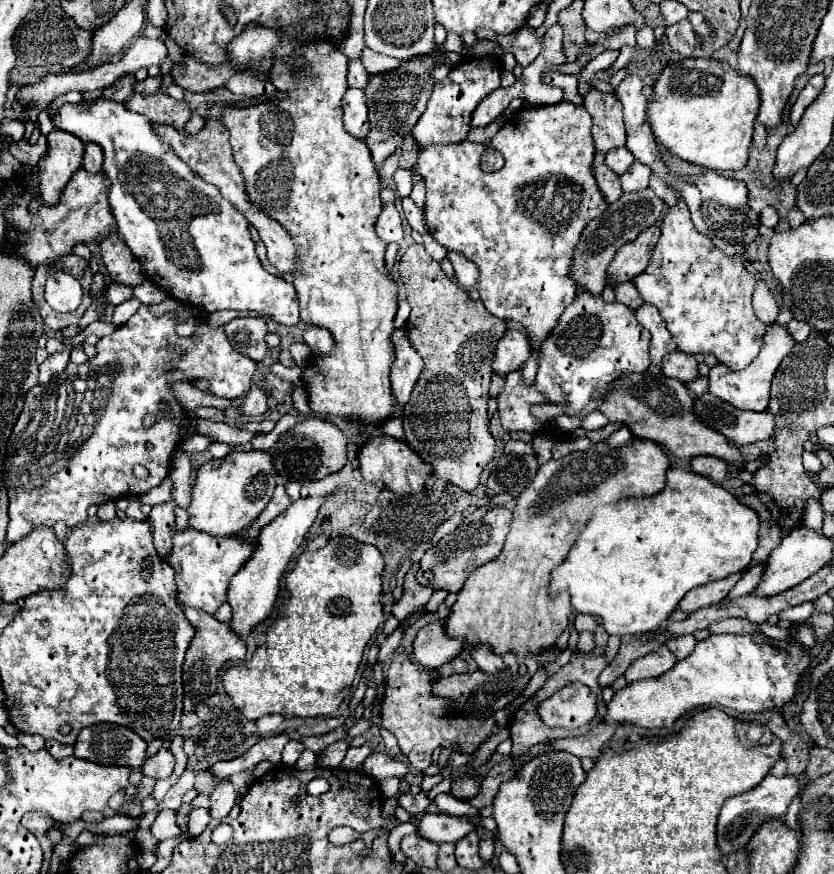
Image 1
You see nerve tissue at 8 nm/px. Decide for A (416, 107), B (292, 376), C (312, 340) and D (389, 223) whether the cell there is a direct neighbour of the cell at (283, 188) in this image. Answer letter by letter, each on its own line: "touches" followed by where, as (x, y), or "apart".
A: touches (369, 152)
B: touches (303, 375)
C: touches (332, 337)
D: touches (375, 229)

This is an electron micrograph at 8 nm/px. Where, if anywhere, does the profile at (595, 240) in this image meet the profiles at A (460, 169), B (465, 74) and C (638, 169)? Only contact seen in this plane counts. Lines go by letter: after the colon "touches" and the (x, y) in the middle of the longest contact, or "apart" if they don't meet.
A: touches (576, 244)
B: apart
C: touches (637, 191)

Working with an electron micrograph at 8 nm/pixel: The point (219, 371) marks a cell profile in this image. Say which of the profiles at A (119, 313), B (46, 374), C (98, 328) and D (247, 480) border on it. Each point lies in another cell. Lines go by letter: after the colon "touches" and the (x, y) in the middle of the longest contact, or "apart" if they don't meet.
A: touches (130, 316)
B: touches (54, 376)
C: touches (109, 333)
D: apart

